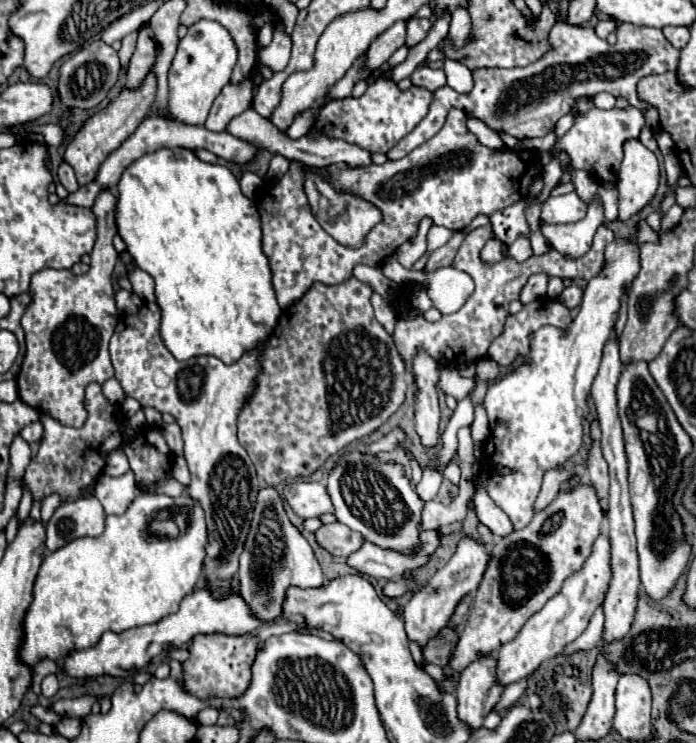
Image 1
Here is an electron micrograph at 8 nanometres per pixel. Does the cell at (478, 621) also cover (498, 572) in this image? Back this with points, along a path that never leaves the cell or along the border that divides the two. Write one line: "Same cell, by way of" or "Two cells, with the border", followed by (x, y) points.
Same cell, by way of (485, 594)

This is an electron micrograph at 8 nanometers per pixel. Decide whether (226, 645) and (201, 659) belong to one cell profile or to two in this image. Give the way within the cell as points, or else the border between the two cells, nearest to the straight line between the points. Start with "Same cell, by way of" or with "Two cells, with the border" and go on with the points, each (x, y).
Same cell, by way of (217, 657)

